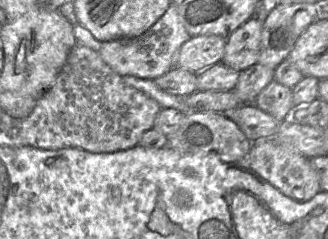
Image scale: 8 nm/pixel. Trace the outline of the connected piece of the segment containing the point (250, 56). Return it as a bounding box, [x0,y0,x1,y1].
[222,17,263,72]

